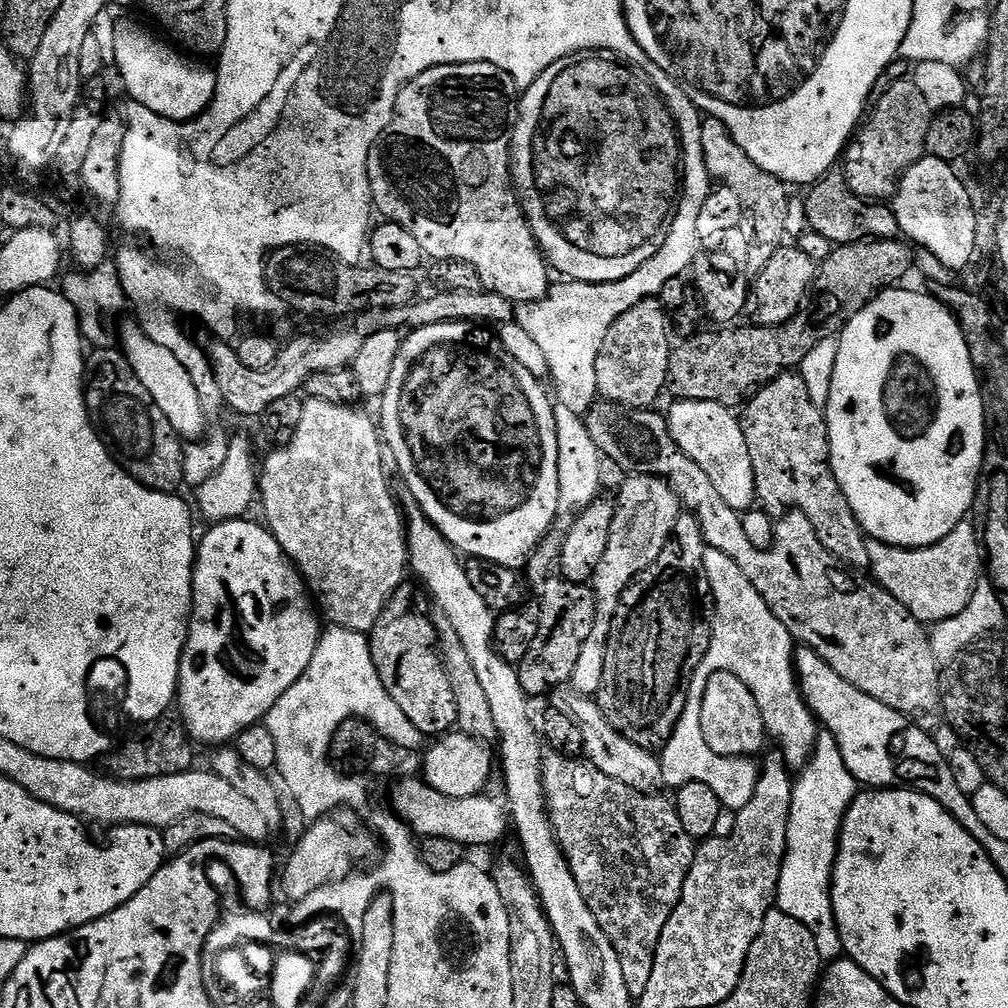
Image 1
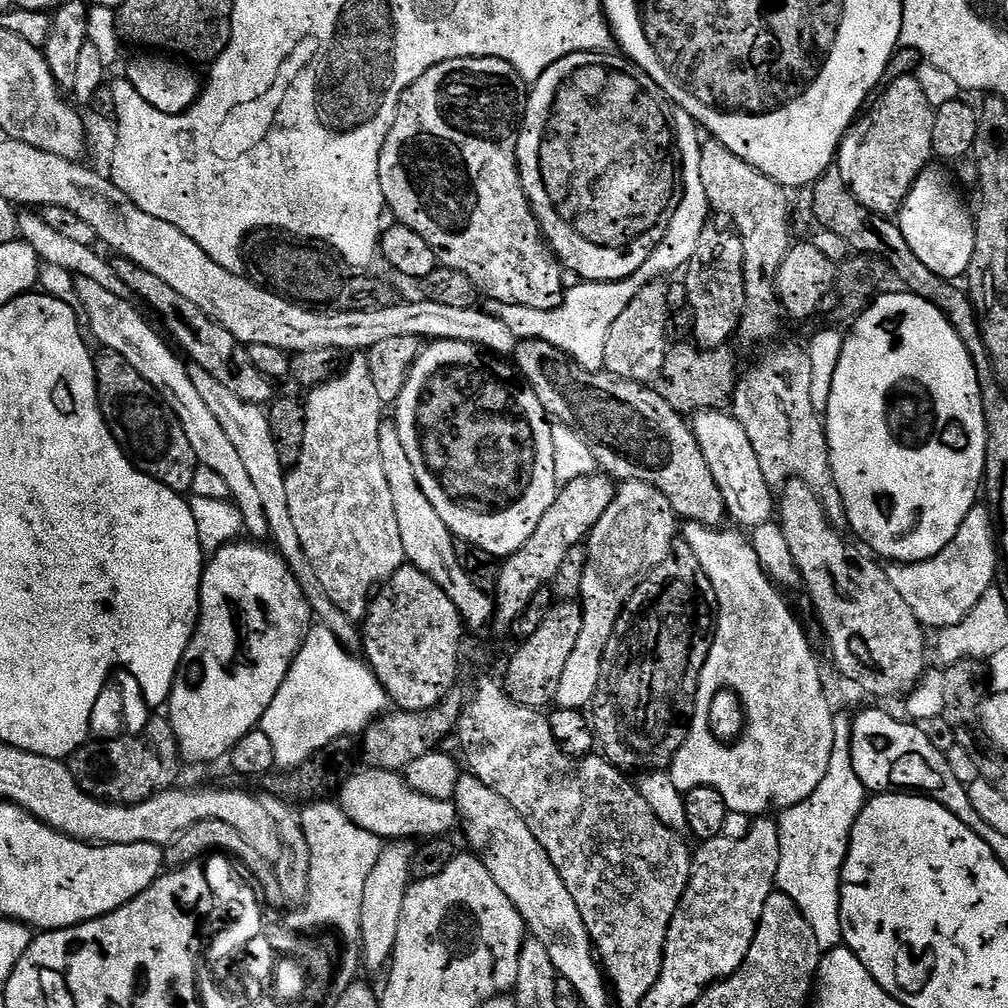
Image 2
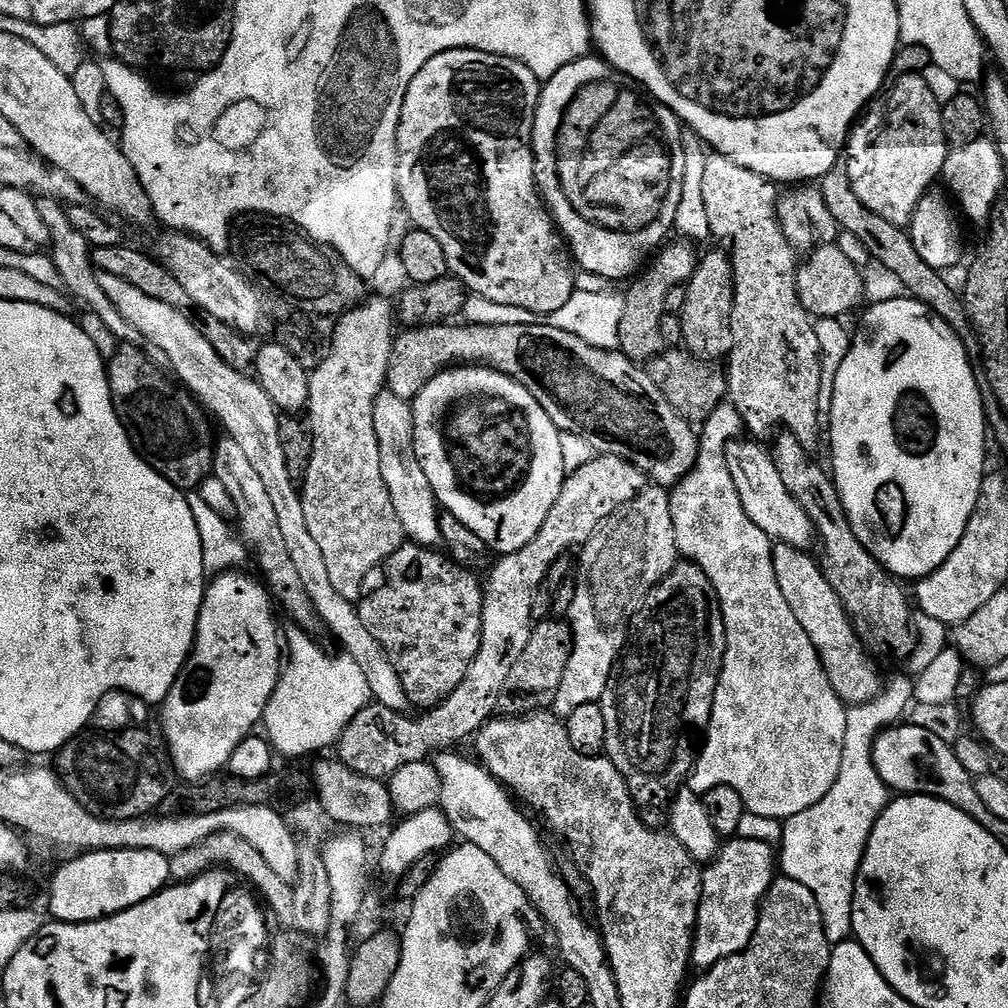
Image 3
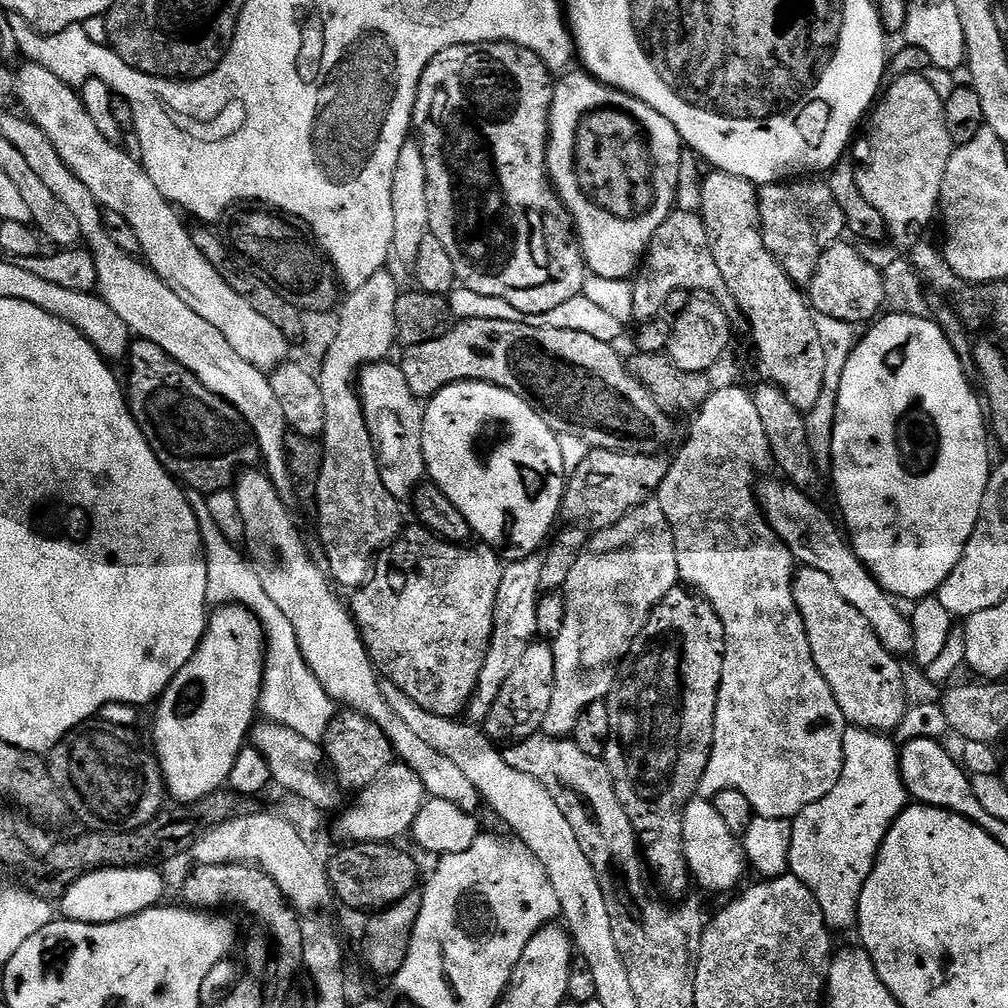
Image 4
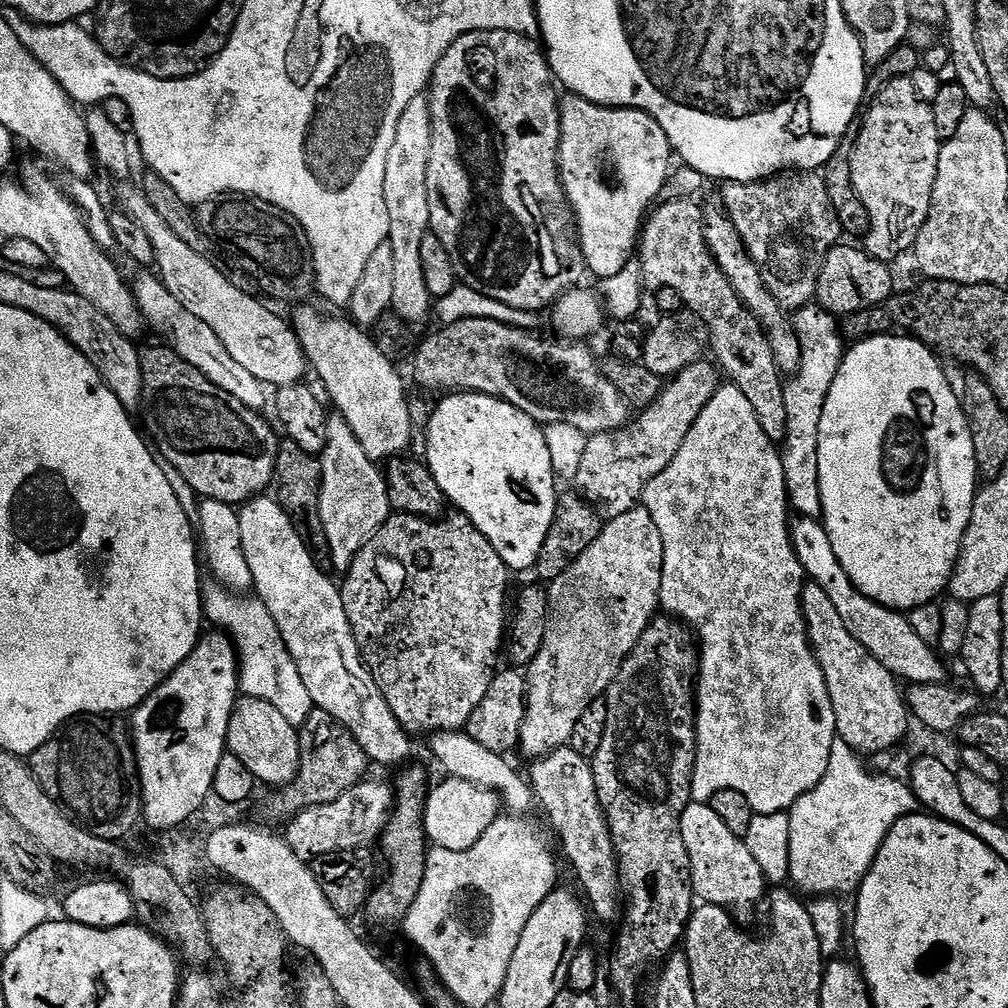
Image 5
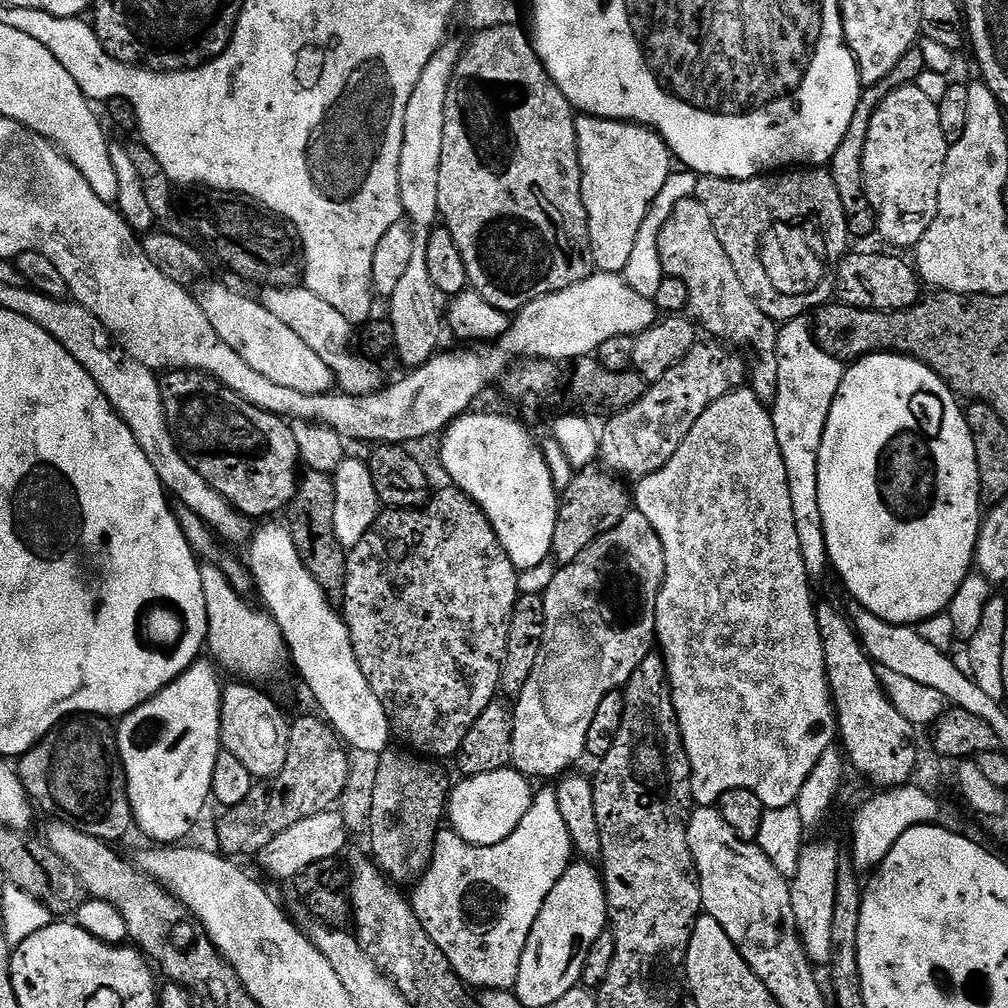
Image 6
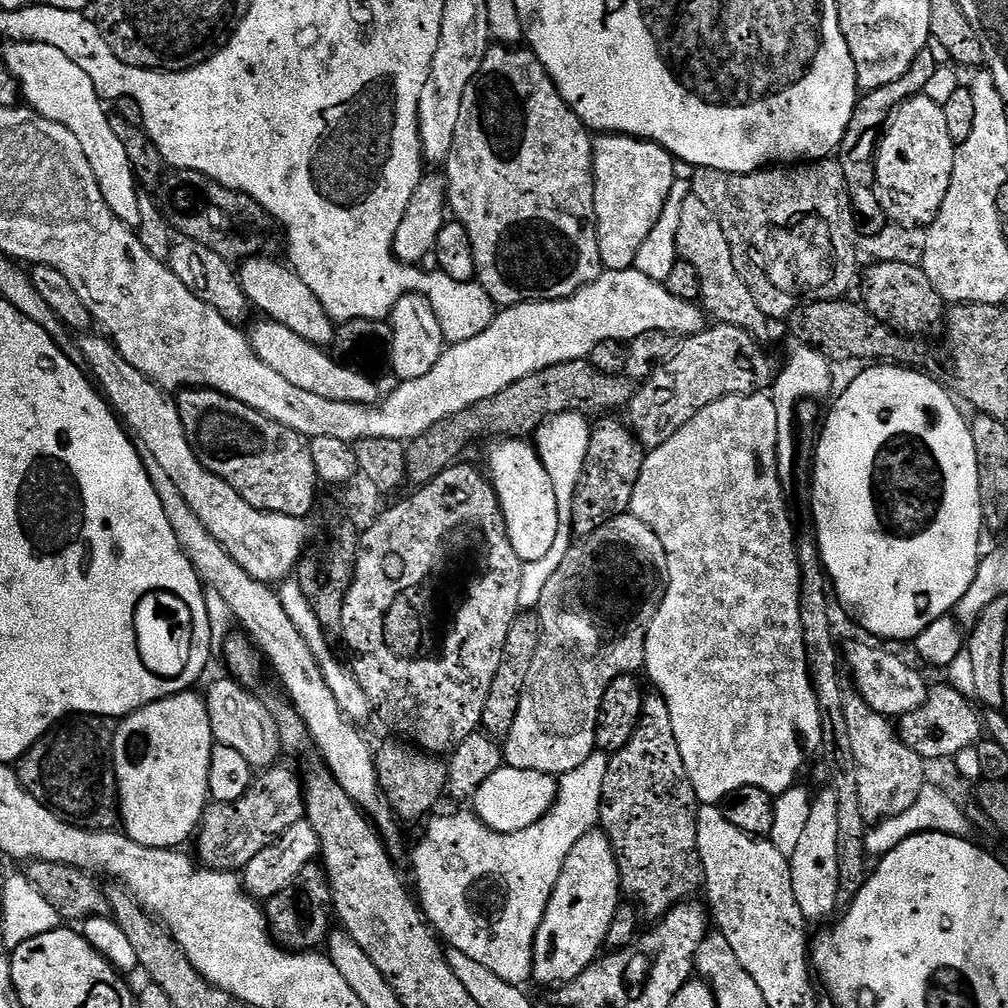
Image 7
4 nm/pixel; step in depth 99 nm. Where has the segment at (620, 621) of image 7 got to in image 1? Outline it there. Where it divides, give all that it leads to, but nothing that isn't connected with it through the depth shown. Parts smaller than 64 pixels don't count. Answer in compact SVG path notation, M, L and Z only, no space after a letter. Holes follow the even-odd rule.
M629 475L620 488L620 496L615 497L616 513L610 525L610 540L606 542L606 552L598 562L598 570L590 581L590 587L596 594L596 621L590 630L590 638L582 642L582 654L578 654L578 663L570 681L571 691L582 696L595 697L602 686L602 670L606 670L606 646L612 625L612 615L616 612L616 603L636 579L636 575L646 570L662 552L662 546L672 533L672 527L682 514L680 499L676 491L658 476Z

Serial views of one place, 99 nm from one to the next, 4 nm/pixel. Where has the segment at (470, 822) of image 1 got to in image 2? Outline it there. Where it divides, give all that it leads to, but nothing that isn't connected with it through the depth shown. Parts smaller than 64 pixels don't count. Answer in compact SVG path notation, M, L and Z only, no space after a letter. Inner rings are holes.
M367 766L361 768L361 772L353 771L338 789L341 810L359 828L384 842L408 842L413 839L411 836L444 838L455 824L457 827L458 813L452 800L435 800L426 794L418 794L400 772Z

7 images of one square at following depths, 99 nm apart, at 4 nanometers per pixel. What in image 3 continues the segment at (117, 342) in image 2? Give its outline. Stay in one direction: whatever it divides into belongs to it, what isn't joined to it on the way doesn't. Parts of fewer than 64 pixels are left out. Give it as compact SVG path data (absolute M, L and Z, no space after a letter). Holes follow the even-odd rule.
M51 198L37 199L37 206L39 217L49 227L50 255L54 265L58 268L58 273L61 274L67 295L73 301L81 300L100 319L101 326L110 335L117 336L117 341L140 344L142 340L140 332L130 322L123 320L118 308L114 306L113 302L110 302L110 298L103 292L102 286L99 284L98 273L92 267L90 245L86 242L86 238L82 238L82 234L78 234L78 230L74 230L74 226L70 224L68 208L61 201ZM229 438L223 440L221 444L219 441L215 445L212 454L212 476L220 480L222 486L226 486L227 492L230 493L236 511L238 531L244 537L249 553L254 557L254 564L256 560L257 566L260 567L259 575L278 601L279 607L283 611L285 608L296 619L293 621L297 625L312 626L308 624L316 624L318 617L302 586L302 578L298 578L298 569L295 568L294 561L290 558L290 550L286 550L286 541L282 539L282 530L278 527L277 511L270 502L265 484L262 483L260 475L257 475L257 471L249 463L248 456L237 442Z

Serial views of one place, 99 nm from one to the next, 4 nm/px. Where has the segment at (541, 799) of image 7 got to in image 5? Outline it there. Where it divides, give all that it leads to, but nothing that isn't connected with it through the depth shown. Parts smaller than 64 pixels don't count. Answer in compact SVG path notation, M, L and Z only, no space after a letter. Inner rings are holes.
M444 778L428 794L424 808L424 833L437 848L470 850L486 834L488 827L501 815L502 800L489 788L479 788L474 782Z

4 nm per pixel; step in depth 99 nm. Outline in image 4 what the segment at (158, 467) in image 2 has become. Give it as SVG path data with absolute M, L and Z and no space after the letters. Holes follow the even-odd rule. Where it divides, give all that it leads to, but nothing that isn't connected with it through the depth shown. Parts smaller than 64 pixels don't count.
M139 338L133 339L127 359L132 360L128 384L126 380L126 399L132 417L138 422L150 450L156 452L160 465L168 469L173 477L179 478L188 488L205 494L222 492L233 487L241 470L251 469L255 465L252 463L261 459L259 446L235 406L218 394L211 393L186 366L166 354L161 346Z

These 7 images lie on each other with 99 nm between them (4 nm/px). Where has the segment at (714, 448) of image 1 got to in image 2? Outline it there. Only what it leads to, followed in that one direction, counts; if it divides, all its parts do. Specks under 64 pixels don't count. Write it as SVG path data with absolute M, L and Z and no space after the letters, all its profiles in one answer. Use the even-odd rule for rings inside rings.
M724 410L698 412L691 417L690 423L698 446L710 466L710 474L714 474L714 482L724 499L727 515L731 519L733 516L741 524L737 525L744 530L757 528L773 519L774 489L762 476L758 454L754 454L754 446L750 446L750 438L746 438L746 430L742 430L735 416Z

